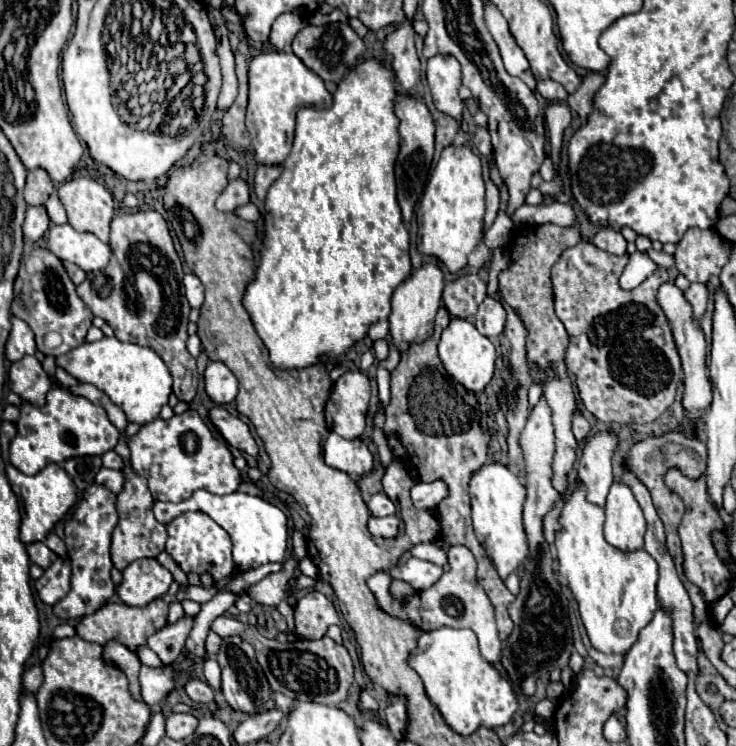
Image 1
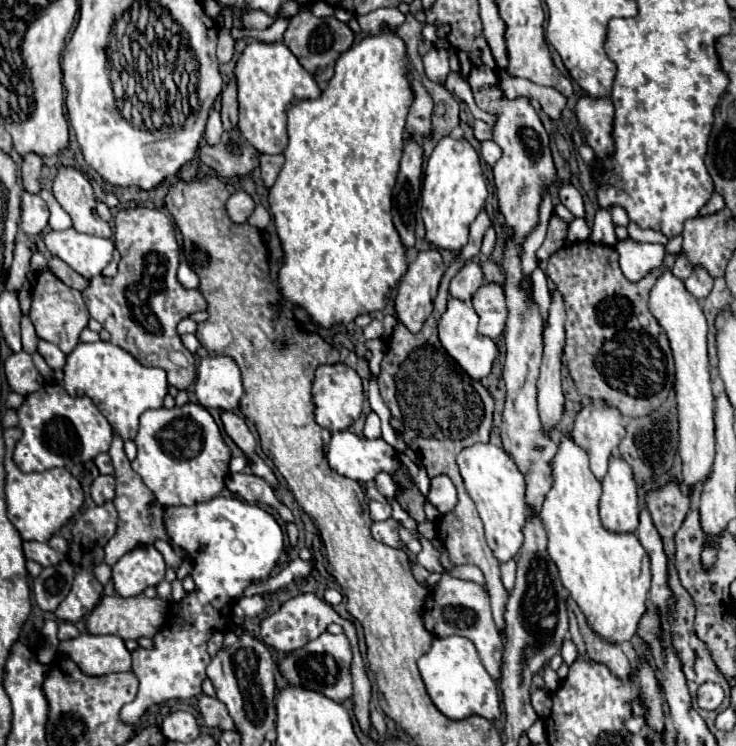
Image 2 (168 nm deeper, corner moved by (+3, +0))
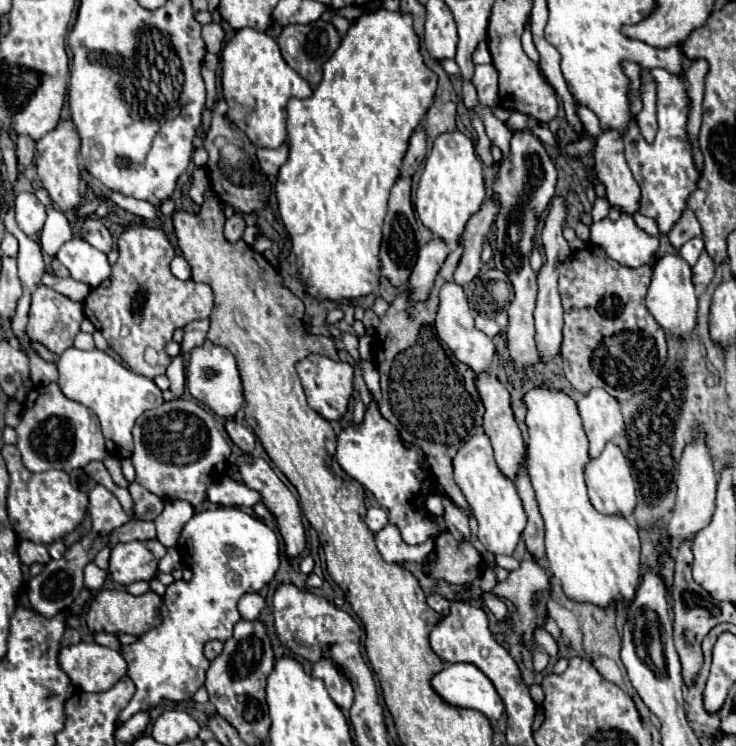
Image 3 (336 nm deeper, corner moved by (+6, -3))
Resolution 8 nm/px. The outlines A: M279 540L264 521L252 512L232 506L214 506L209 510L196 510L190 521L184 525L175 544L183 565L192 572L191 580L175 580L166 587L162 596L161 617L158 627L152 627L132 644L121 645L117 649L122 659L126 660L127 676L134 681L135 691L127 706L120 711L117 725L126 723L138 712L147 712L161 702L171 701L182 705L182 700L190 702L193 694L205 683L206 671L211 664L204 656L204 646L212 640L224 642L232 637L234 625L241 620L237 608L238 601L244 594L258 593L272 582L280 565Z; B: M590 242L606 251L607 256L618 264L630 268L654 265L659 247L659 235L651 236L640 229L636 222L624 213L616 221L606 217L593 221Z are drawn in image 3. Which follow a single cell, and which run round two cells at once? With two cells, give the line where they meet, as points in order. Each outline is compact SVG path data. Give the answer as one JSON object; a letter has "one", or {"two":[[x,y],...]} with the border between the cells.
{"A":"one","B":"one"}

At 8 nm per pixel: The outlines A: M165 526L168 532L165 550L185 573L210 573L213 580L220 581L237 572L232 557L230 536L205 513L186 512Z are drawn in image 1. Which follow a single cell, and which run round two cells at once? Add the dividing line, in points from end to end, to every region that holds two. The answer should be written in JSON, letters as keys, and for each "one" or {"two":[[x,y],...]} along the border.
{"A":"one"}

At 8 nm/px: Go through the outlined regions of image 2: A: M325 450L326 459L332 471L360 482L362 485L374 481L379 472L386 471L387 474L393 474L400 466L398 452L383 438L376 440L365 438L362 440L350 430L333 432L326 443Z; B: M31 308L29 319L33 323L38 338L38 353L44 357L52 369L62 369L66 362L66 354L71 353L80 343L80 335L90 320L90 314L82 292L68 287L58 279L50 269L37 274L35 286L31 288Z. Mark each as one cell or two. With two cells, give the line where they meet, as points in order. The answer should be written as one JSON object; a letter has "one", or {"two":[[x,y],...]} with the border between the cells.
{"A":"one","B":{"two":[[38,339],[41,338],[52,342],[65,354]]}}

